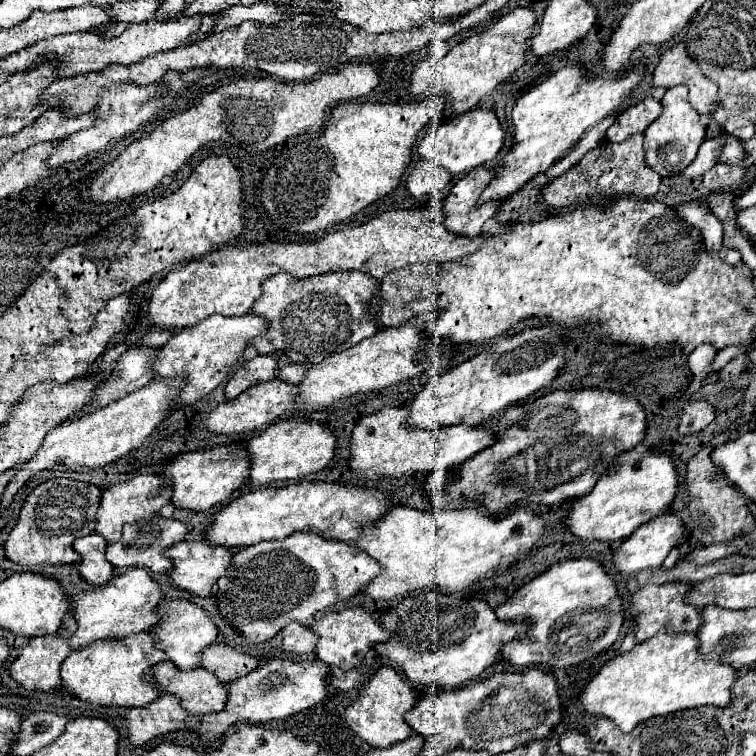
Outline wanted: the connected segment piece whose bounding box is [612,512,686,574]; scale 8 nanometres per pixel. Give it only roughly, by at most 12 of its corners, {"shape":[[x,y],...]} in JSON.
{"shape":[[670,512],[618,546],[620,574],[658,568],[686,530]]}

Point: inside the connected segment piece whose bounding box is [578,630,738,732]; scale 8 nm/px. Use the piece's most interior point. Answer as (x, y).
(668, 673)

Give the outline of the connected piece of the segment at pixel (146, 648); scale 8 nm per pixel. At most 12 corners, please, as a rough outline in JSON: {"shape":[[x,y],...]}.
{"shape":[[148,632],[98,640],[60,668],[62,692],[142,708],[166,660]]}

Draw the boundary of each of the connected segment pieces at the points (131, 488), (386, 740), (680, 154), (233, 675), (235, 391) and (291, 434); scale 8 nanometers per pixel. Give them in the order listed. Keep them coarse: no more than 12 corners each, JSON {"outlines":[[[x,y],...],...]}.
{"outlines":[[[140,474],[106,488],[94,532],[108,544],[124,524],[154,516],[172,496],[164,478]],[[392,666],[360,686],[344,720],[372,748],[412,734],[416,692]],[[686,86],[666,90],[644,132],[646,162],[676,176],[696,158],[706,122]],[[208,646],[200,666],[224,684],[252,672],[258,656]],[[274,354],[238,368],[224,388],[226,400],[276,376]],[[290,418],[246,442],[250,482],[300,480],[334,458],[338,438]]]}

